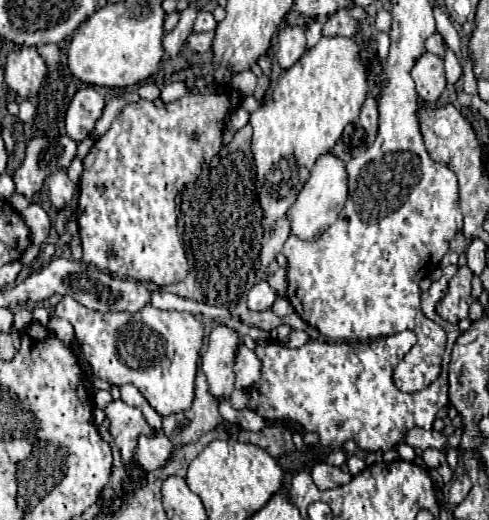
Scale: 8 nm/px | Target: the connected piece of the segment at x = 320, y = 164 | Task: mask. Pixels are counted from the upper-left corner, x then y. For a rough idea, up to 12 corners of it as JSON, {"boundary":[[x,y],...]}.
{"boundary":[[321,154],[289,210],[291,234],[313,240],[347,202],[341,158]]}

